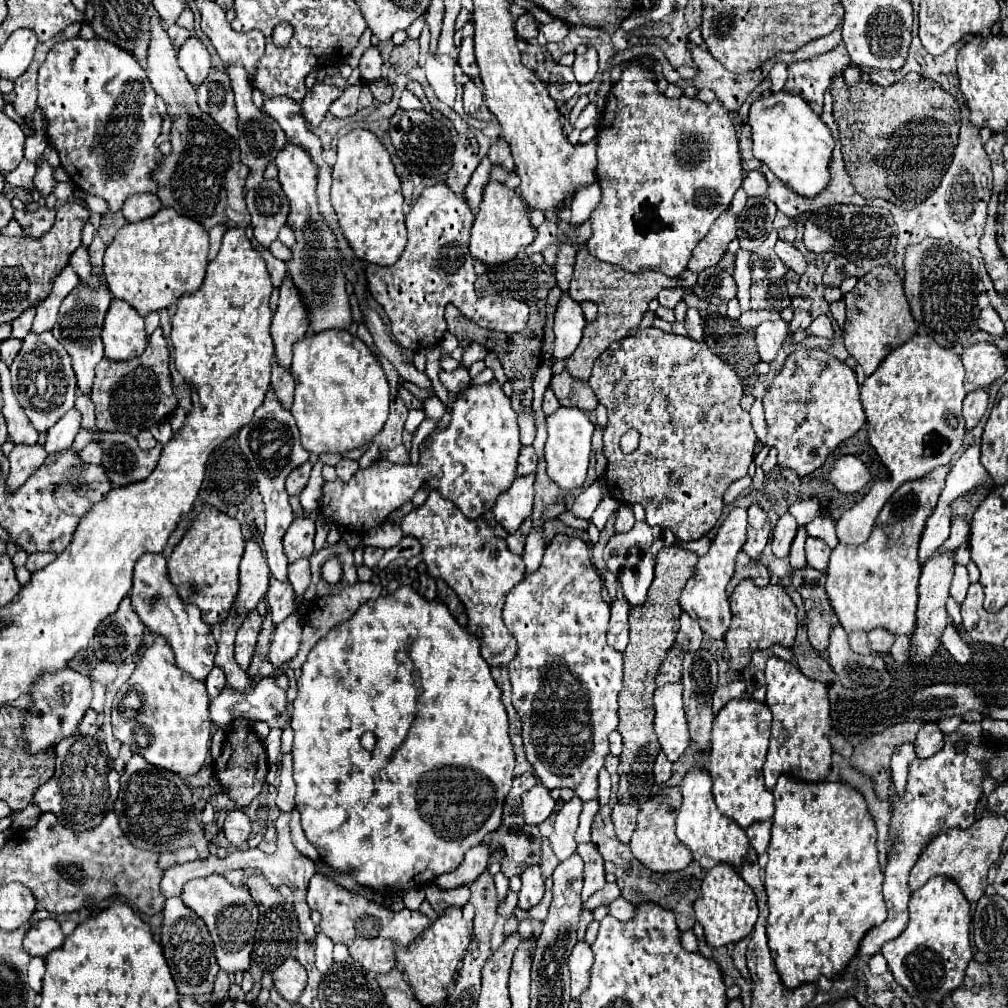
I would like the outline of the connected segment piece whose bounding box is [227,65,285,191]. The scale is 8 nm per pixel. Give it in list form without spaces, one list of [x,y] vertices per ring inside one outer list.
[[[227,65],[229,71],[229,79],[231,79],[231,89],[235,93],[235,105],[237,105],[237,113],[239,113],[239,149],[241,149],[241,161],[251,169],[247,181],[245,181],[245,191],[255,189],[261,181],[263,181],[263,171],[265,165],[269,161],[275,159],[275,153],[283,147],[285,141],[285,133],[279,127],[279,123],[269,117],[267,113],[263,113],[261,109],[257,109],[251,101],[251,83],[247,81],[247,73],[243,69],[243,65]]]

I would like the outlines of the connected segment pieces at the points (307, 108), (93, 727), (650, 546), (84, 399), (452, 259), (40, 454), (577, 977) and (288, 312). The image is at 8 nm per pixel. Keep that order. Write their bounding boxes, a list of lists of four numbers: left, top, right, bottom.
[[301,83,339,125],[77,709,99,735],[603,521,675,605],[75,393,95,427],[365,183,529,351],[7,445,47,489],[569,941,593,999],[271,275,311,369]]

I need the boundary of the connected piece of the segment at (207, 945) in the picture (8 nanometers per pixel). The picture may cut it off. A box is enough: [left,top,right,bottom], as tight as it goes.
[161,897,219,997]

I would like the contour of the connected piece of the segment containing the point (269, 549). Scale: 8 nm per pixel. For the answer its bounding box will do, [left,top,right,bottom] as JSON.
[237,389,309,581]

